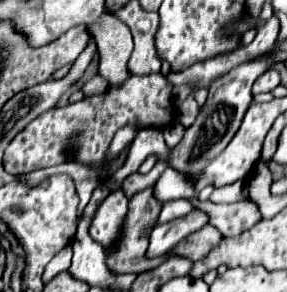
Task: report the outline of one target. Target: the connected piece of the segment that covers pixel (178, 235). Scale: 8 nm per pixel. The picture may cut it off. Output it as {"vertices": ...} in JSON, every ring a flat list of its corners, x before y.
{"vertices":[[192,209,188,215,184,215,180,219,174,219,174,221,164,223,164,225,156,225,150,233,150,245,148,245,146,257,154,259,154,257,160,257,160,255,168,253,184,237,188,237,190,233,208,225,208,221,210,221,208,213,204,213,200,209]]}

